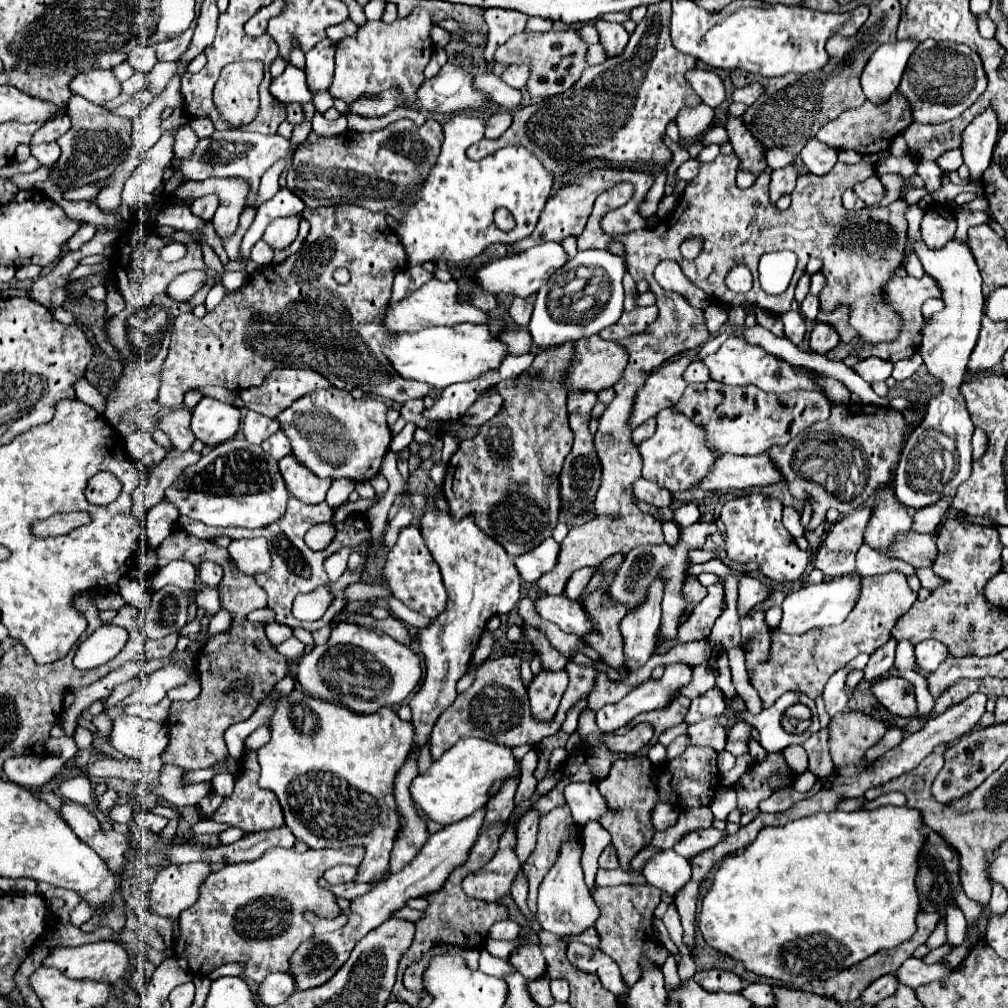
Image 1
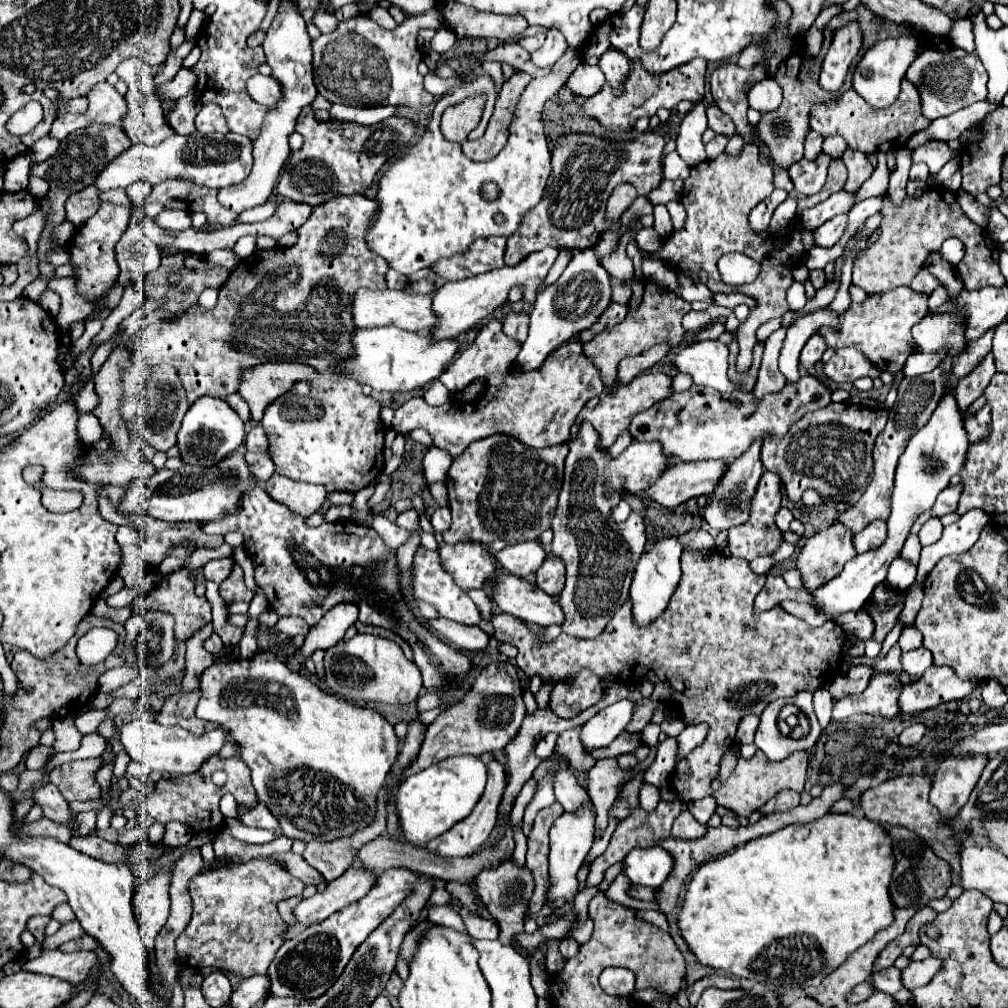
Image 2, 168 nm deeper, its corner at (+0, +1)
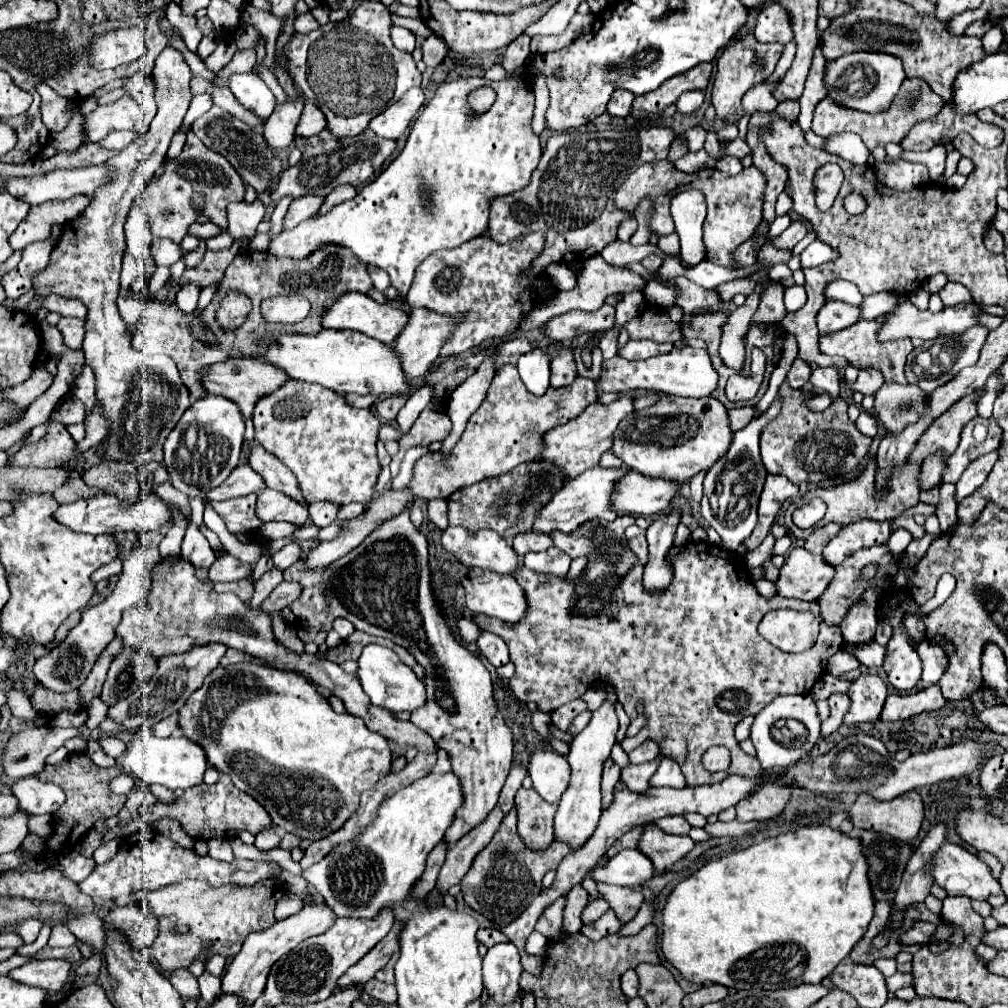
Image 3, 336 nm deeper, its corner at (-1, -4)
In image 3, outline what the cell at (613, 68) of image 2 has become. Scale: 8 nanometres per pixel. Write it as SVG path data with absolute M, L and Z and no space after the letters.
M615 90L609 104L607 104L607 114L611 116L627 116L629 110L631 110L631 102L633 102L633 94L631 92L621 92L621 90Z

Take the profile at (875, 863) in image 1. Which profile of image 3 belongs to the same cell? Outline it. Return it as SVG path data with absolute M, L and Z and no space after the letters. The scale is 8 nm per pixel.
M827 824L807 826L711 860L681 880L663 908L661 952L685 980L695 984L711 982L733 990L821 984L867 932L873 904L861 842Z

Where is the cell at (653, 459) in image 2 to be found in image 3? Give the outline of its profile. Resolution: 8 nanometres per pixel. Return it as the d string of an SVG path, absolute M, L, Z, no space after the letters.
M591 468L589 472L583 472L577 480L567 480L563 482L561 490L557 490L551 498L551 502L547 502L537 514L535 514L535 522L533 528L529 532L533 534L551 534L555 530L565 532L565 534L573 534L575 530L579 530L585 522L591 520L615 520L613 512L609 512L609 492L613 490L613 480L617 480L617 476L623 476L625 472L629 472L627 468L617 468L617 470L607 470L607 468Z

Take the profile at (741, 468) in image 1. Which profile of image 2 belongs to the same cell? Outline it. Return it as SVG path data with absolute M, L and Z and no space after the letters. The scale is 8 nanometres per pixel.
M722 459L668 465L668 471L644 495L664 507L676 507L692 497L710 495L720 485L726 467L728 461Z

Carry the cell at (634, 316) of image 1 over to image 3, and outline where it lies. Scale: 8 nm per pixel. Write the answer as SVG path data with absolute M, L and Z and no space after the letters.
M603 304L595 312L571 310L545 322L543 332L553 342L575 340L583 332L605 332L615 324L615 308Z

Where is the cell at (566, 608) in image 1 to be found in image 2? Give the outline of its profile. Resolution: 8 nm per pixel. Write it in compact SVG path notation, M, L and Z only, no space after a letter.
M498 575L492 593L500 611L520 617L534 625L562 625L564 611L560 603L544 593L536 583L514 575Z

